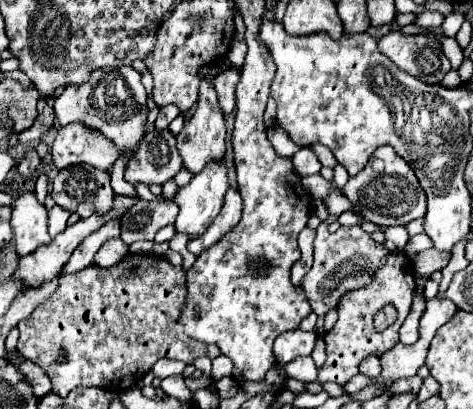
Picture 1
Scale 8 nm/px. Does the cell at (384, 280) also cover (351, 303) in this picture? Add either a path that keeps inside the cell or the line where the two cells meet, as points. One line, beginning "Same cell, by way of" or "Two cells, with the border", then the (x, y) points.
Same cell, by way of (373, 294)

